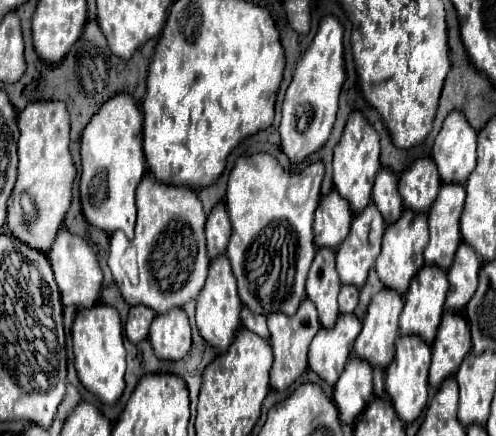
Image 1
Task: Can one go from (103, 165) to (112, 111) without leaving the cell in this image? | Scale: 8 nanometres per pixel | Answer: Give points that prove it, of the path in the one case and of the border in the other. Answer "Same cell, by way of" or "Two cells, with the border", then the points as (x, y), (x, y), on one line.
Same cell, by way of (108, 138)

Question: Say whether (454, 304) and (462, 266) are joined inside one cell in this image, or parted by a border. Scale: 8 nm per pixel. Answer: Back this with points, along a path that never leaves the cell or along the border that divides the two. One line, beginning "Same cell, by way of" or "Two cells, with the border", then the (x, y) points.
Same cell, by way of (462, 282)

